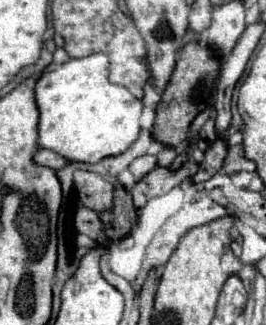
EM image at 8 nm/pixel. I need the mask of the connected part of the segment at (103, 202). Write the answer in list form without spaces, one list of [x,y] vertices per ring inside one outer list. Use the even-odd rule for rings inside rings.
[[[76,171],[74,187],[76,187],[78,199],[84,207],[88,207],[96,213],[112,209],[114,185],[110,181],[106,181],[102,175],[90,173],[90,171]]]

